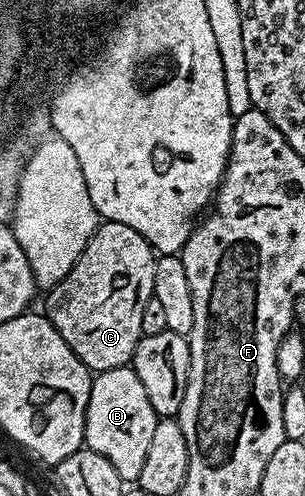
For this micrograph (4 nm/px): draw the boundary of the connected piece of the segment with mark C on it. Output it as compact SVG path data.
M100 222L96 227L89 245L77 257L75 264L69 269L69 273L59 283L50 288L47 295L47 319L65 337L65 345L73 349L88 371L98 373L126 367L131 362L133 353L137 349L141 333L141 317L145 313L145 305L155 293L155 261L157 252L154 247L148 245L145 237L137 233L137 229L129 229L129 225L120 223Z

